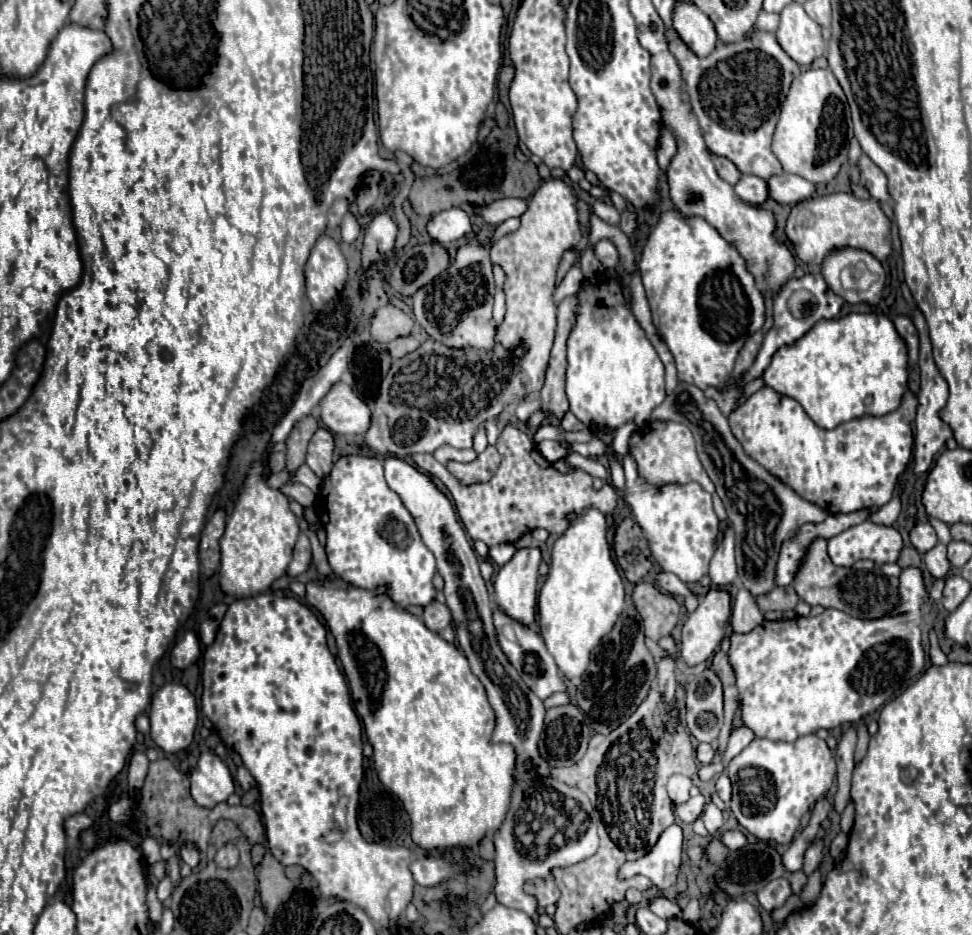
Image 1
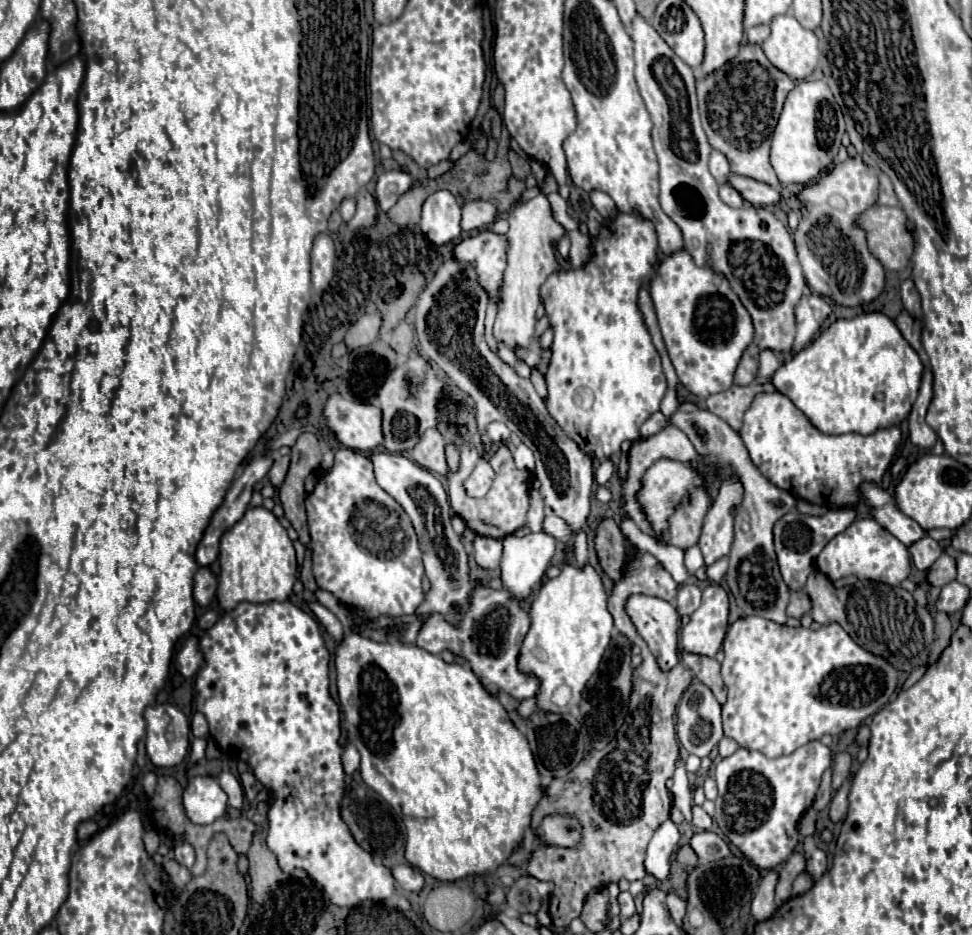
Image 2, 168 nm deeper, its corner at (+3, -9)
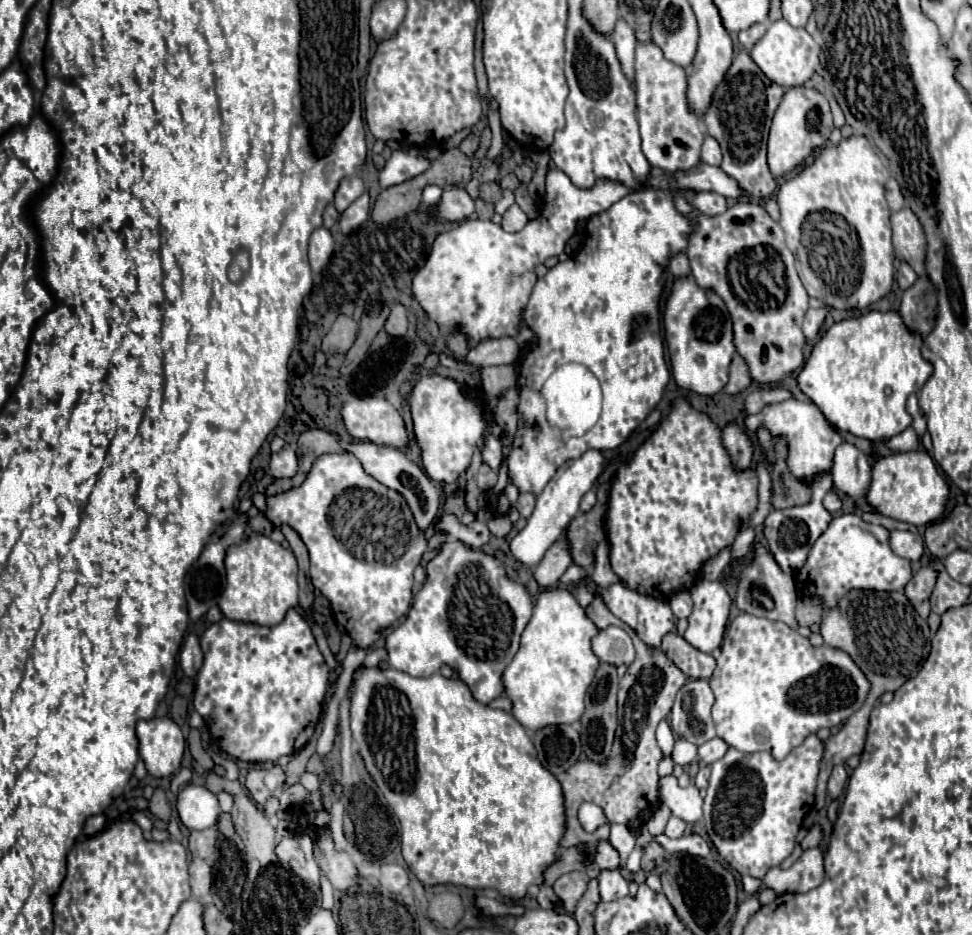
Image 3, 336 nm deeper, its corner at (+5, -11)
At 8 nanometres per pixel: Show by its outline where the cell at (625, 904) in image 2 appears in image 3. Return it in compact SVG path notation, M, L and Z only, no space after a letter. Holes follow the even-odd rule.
M601 869L599 873L599 895L601 895L601 901L617 901L625 895L629 895L629 889L627 889L627 881L625 877L613 869Z

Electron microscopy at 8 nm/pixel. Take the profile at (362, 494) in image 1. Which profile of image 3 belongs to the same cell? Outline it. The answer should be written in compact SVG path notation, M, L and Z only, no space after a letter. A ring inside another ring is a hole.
M353 453L321 455L299 487L267 497L265 517L275 529L289 525L299 533L311 559L311 583L329 599L337 623L349 633L355 647L367 649L375 645L379 641L379 631L389 629L407 615L413 601L413 569L421 563L427 541L403 495L367 475ZM327 513L345 513L345 519L339 521L339 525L331 525Z

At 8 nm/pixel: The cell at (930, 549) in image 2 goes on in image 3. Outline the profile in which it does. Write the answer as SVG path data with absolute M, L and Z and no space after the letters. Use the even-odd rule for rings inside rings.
M889 531L889 545L895 555L905 557L909 561L919 561L923 555L923 537L911 531Z

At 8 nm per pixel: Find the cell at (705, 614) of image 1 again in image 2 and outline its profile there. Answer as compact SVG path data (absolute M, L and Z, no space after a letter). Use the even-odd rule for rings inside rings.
M721 585L703 589L701 607L691 615L691 621L681 629L679 645L685 653L715 657L727 633L729 599Z

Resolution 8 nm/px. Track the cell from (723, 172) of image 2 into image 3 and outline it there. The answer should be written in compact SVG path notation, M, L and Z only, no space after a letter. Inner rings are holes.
M707 135L703 141L703 151L701 151L701 161L707 165L719 165L721 163L721 147L719 143Z

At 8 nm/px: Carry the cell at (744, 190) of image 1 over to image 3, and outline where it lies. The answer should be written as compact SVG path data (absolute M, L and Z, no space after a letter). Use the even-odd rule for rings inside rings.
M691 189L633 191L625 195L623 199L619 199L617 203L613 203L607 211L593 215L587 221L589 241L583 245L583 249L575 257L567 261L559 261L555 267L549 269L545 277L541 277L535 283L529 303L523 313L523 321L537 337L537 351L529 351L529 355L521 355L517 361L519 425L517 425L515 439L511 443L511 451L503 459L509 469L509 481L519 489L519 493L539 495L543 487L549 483L549 479L555 475L555 469L559 469L559 465L563 465L569 459L579 459L589 449L599 449L599 451L617 449L661 401L663 389L671 375L669 375L665 353L663 353L659 301L661 301L661 293L667 281L667 265L669 265L671 253L677 255L679 251L685 251L687 235L691 233L691 219L687 219L675 209L675 203L673 203L675 195L683 195L683 199L691 199L691 205L697 211L703 211L703 215L719 215L727 209L725 197L713 191L691 191ZM569 361L591 367L595 377L601 381L603 415L599 423L591 431L587 431L587 435L561 441L559 437L553 437L553 429L545 421L545 403L541 397L541 387L559 365L569 363Z

